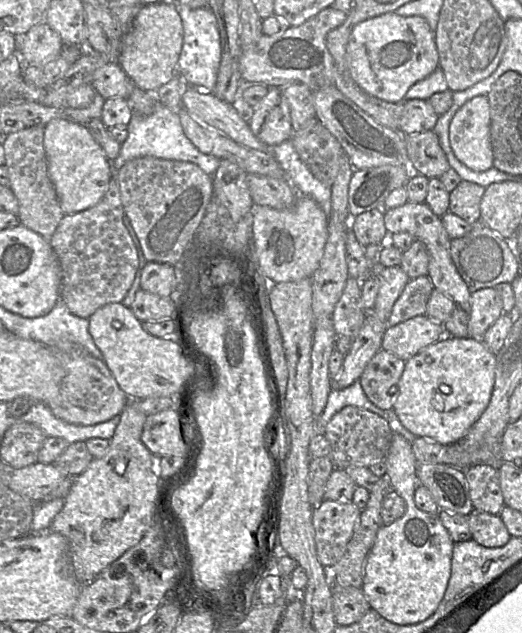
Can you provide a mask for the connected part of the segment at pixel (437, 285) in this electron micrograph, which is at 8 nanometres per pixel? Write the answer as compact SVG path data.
M408 201L402 206L385 210L384 224L390 235L408 232L415 240L420 240L425 244L429 254L428 277L430 278L434 289L446 294L457 306L460 306L469 314L471 311L471 292L451 258L451 239L443 226L441 217L435 215L425 202L419 203Z

